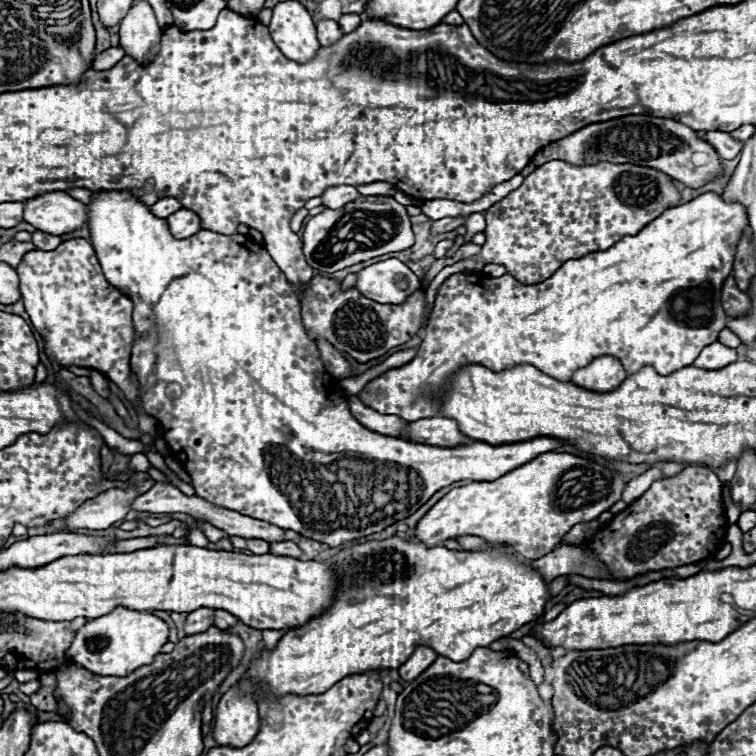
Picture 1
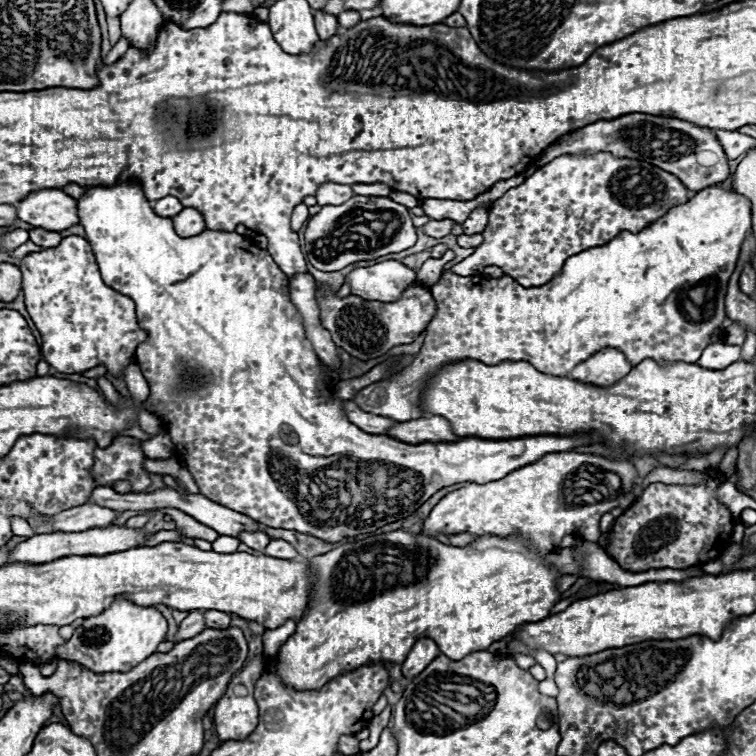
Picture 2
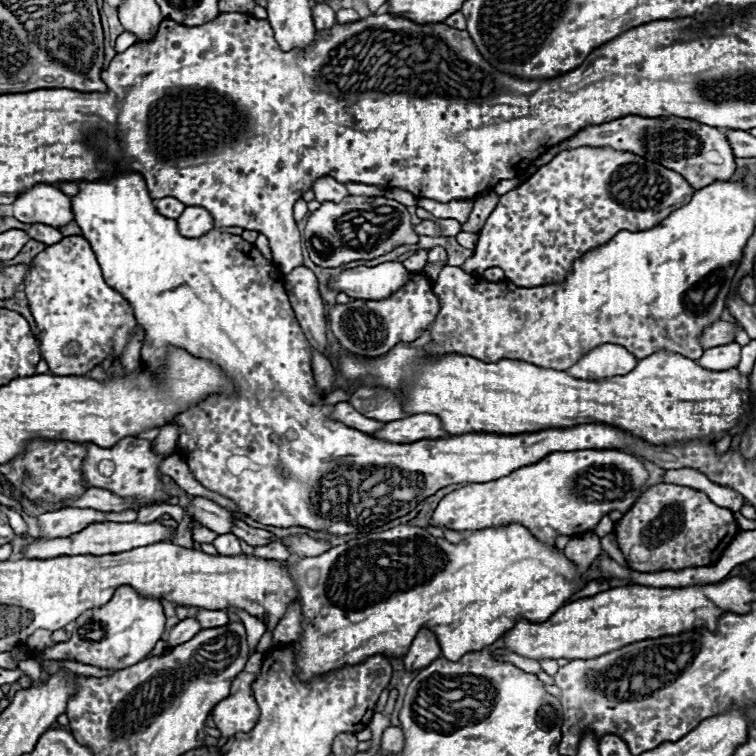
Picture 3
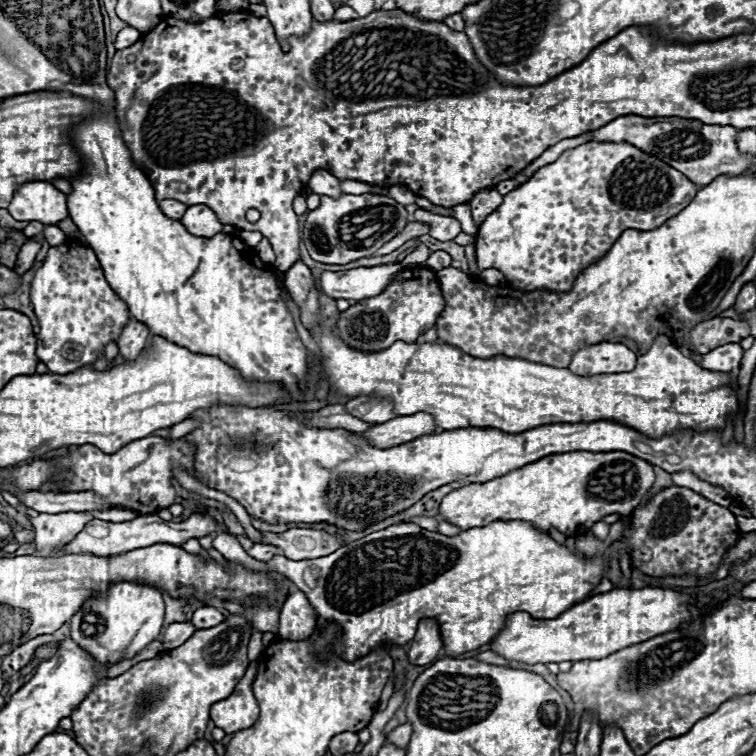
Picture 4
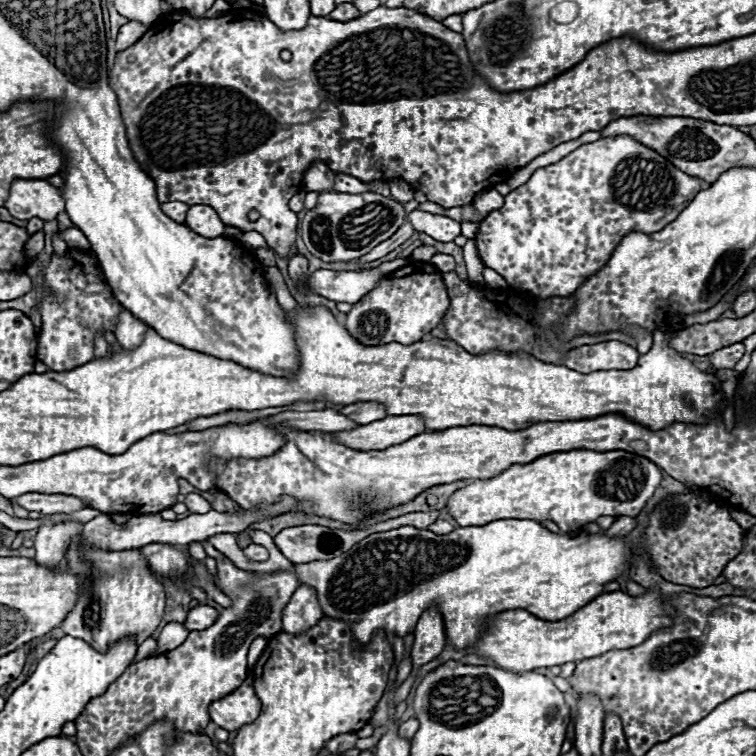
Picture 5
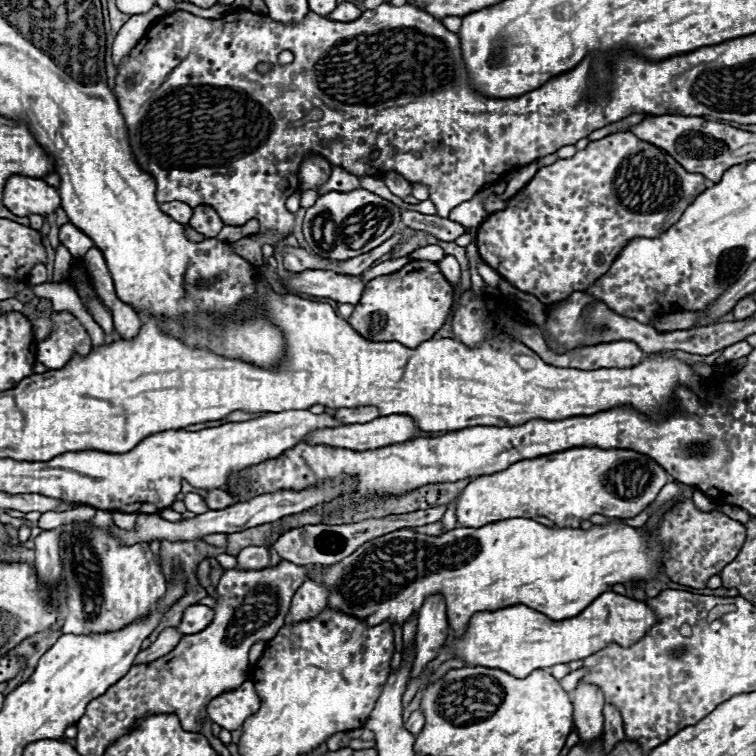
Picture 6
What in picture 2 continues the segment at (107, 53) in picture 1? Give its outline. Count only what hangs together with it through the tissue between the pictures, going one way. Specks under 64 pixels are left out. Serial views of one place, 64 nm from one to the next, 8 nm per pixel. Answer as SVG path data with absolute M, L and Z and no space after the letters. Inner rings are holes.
M120 38L120 40L118 40L118 44L116 44L116 46L114 46L114 48L112 48L110 52L108 52L108 56L106 56L106 58L104 58L102 62L104 62L106 66L110 66L110 64L114 64L114 62L116 62L116 60L118 60L118 58L120 58L120 56L122 56L122 54L124 54L124 52L128 50L128 48L130 48L130 44L128 44L128 40L124 40L124 38Z

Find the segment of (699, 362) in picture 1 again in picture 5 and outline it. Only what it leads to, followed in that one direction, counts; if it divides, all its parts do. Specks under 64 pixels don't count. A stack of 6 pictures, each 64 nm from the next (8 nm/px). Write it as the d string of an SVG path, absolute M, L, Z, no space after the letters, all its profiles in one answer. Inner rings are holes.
M736 342L732 346L726 346L726 348L720 348L716 352L712 352L708 358L710 358L710 368L712 370L728 370L728 368L734 368L736 362L744 356L744 344L742 342Z

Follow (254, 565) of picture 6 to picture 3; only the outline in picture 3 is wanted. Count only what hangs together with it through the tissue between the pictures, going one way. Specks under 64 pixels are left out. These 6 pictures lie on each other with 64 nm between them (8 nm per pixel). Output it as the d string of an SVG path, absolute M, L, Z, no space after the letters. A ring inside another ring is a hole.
M270 542L268 546L258 546L254 550L256 556L272 556L272 560L288 560L292 554L282 542Z

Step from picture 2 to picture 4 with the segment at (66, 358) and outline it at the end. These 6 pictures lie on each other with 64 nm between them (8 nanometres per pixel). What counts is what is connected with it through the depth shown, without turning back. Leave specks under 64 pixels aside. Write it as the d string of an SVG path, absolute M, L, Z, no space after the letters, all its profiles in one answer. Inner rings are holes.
M70 240L70 244L64 242L48 250L42 266L34 272L34 278L30 282L30 300L40 324L40 332L38 332L40 346L36 354L48 366L52 374L72 374L80 368L94 364L96 358L104 352L108 342L118 342L122 328L132 318L128 306L106 284L102 268L96 260L96 254L86 242L80 242L80 240Z

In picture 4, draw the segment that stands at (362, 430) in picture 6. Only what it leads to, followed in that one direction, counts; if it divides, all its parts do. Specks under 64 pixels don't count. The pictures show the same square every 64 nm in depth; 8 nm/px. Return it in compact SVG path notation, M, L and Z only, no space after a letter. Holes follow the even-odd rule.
M418 412L412 416L396 416L384 424L372 426L368 432L362 432L362 438L366 438L376 448L390 448L404 444L408 440L416 440L424 434L440 434L442 430L434 424L434 416L426 412Z

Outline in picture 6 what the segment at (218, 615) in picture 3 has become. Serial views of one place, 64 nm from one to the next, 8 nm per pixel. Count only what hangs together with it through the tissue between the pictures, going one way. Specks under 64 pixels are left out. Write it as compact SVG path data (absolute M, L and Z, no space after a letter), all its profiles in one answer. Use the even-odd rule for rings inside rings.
M194 604L190 608L186 608L184 612L184 618L180 622L180 632L184 634L196 634L200 630L204 630L214 618L214 610L208 608L208 606L202 606L202 604Z

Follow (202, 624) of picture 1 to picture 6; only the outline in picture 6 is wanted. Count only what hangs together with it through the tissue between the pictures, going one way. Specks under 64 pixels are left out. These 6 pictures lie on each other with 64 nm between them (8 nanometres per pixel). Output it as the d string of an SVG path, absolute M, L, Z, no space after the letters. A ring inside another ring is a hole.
M164 628L164 630L160 632L158 640L156 640L148 650L142 650L142 652L136 656L134 664L152 662L152 660L156 660L156 658L168 654L172 648L176 648L176 644L182 640L182 636L184 636L184 634L182 634L178 628Z

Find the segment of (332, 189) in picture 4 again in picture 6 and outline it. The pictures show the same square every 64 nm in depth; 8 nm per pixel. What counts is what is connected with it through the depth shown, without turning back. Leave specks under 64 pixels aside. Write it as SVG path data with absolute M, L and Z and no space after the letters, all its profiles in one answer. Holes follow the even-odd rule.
M308 156L300 166L300 190L314 190L328 182L332 166L322 156Z

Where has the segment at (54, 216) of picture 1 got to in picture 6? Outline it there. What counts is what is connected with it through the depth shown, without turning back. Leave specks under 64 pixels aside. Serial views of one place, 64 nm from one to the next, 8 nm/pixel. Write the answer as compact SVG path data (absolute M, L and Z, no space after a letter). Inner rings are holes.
M12 176L6 182L2 204L16 216L48 216L60 208L60 196L58 190L48 186L44 180Z

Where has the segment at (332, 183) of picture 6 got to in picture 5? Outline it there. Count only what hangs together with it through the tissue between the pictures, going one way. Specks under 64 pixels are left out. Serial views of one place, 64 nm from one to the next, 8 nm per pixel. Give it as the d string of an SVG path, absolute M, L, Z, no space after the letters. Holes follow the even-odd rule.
M336 174L336 188L334 190L336 192L346 192L346 194L362 194L362 192L368 192L370 188L354 176Z

